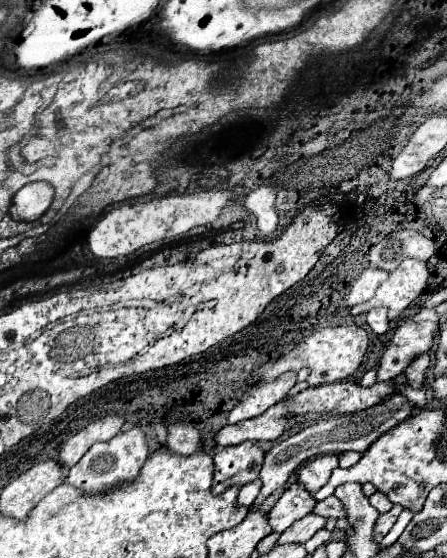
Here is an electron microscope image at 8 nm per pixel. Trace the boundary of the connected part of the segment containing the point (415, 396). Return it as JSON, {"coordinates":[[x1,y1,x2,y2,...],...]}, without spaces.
{"coordinates":[[401,385,399,389,397,389,399,393,403,393,411,403,415,403,419,409,425,409,425,407,429,407,429,401,427,401,427,397,425,397,425,391,423,389,419,389,419,391,415,391,415,389,411,389,409,385]]}

